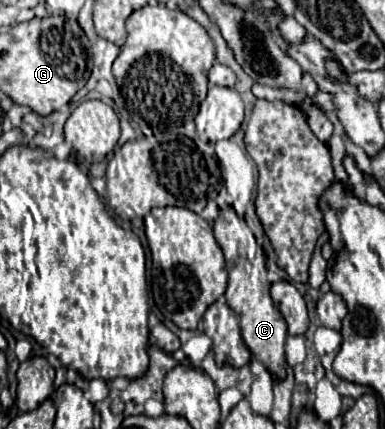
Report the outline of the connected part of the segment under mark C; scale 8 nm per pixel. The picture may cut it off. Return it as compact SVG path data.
M233 207L221 209L219 217L213 223L213 231L215 231L217 243L221 245L221 249L225 253L225 261L229 265L229 283L227 283L225 299L227 299L227 305L231 309L235 309L241 317L239 325L241 325L243 341L249 347L249 351L253 353L253 357L259 359L261 363L265 363L273 375L285 377L287 363L285 363L283 345L287 339L287 325L269 295L271 283L265 277L263 249L255 241L255 235L245 225L245 221L233 211Z

